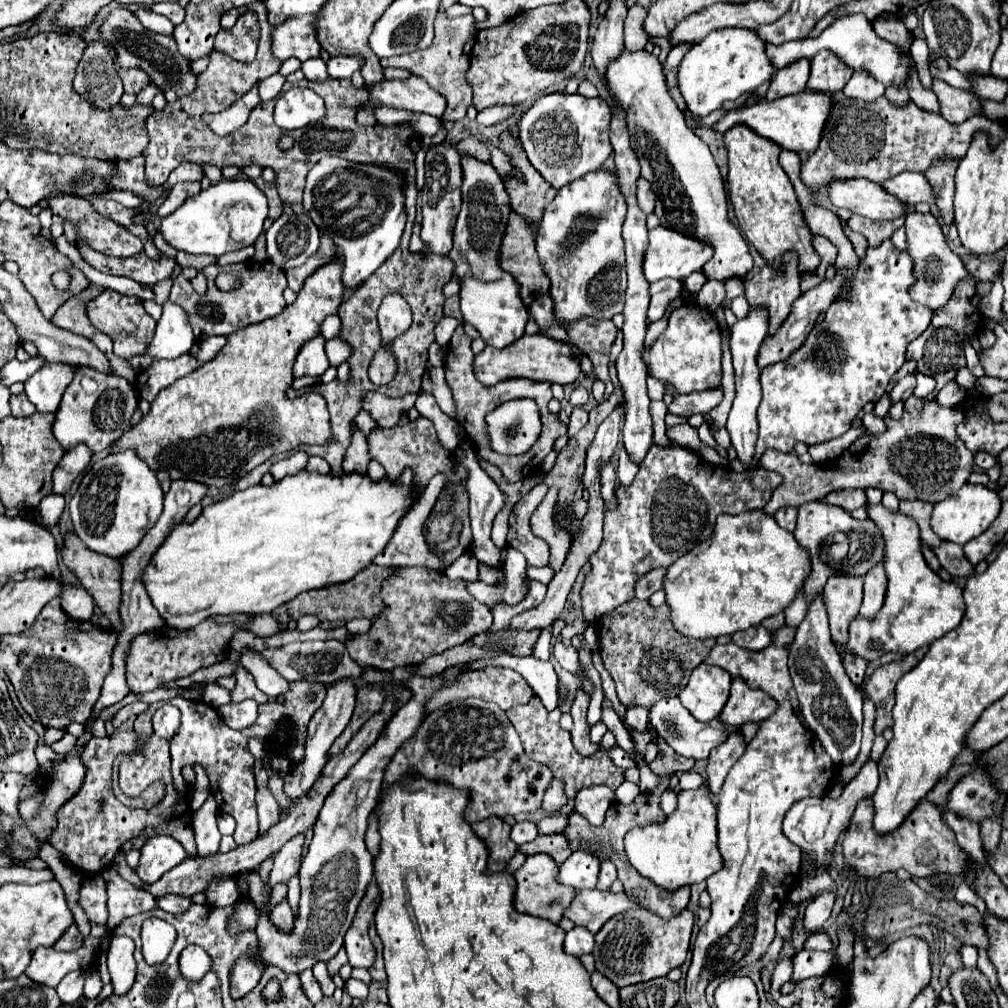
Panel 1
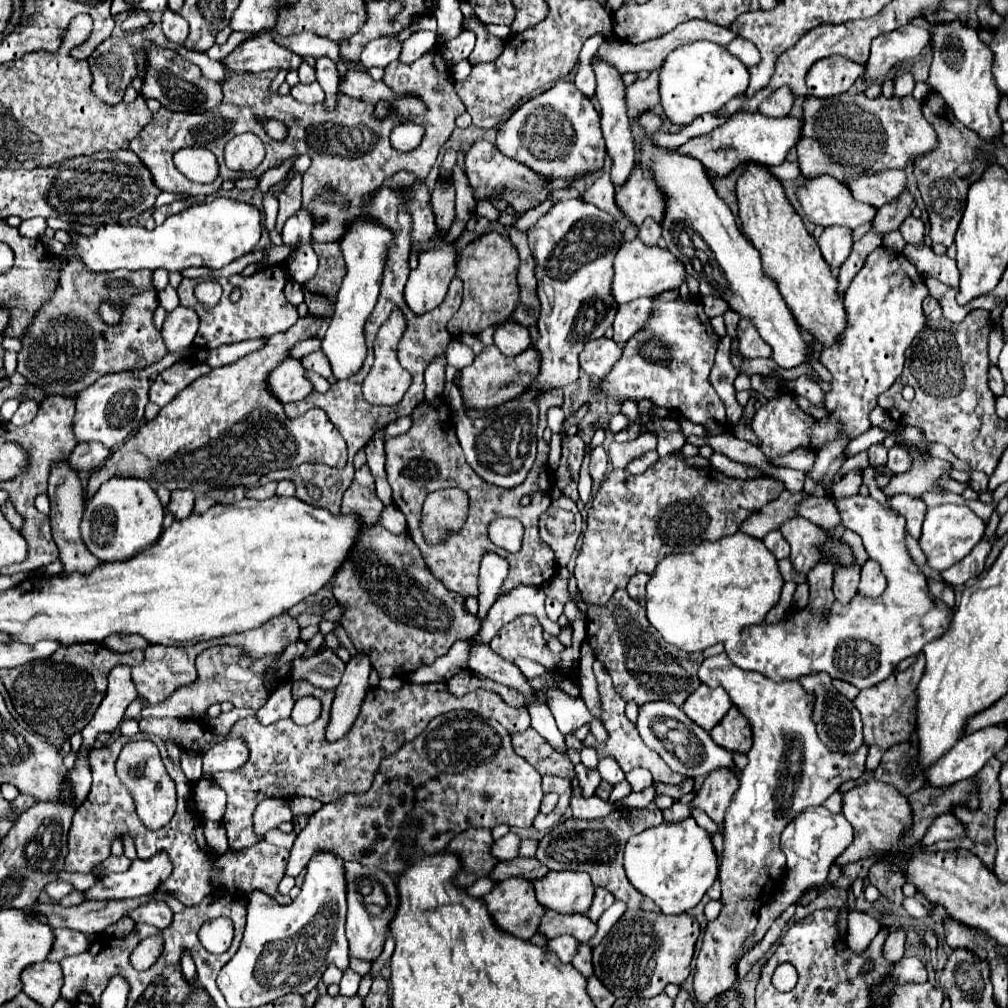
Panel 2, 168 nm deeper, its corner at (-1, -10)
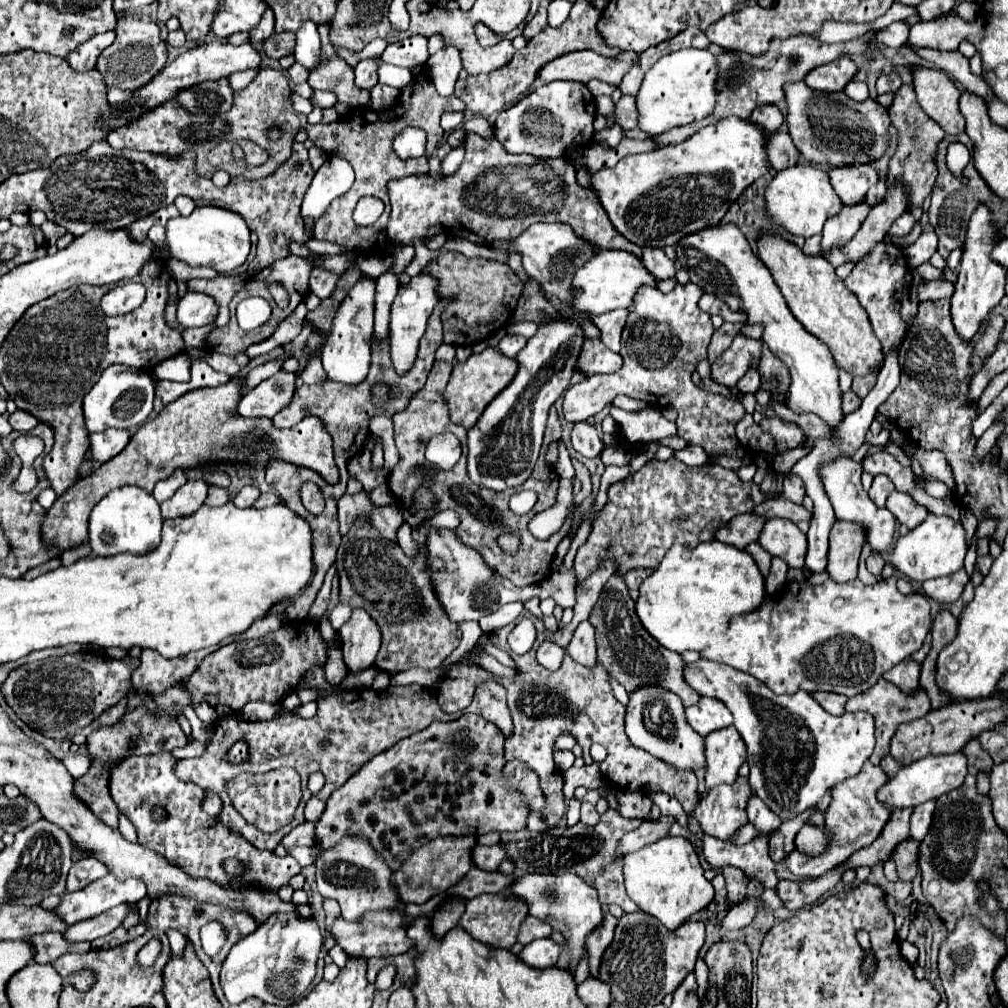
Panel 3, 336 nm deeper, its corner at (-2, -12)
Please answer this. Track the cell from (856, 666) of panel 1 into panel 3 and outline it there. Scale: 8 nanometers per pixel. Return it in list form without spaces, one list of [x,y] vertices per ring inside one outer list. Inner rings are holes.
[[[818,691],[818,693],[812,693],[812,697],[822,705],[822,709],[826,709],[830,715],[842,715],[844,713],[844,705],[846,705],[846,697],[842,695],[832,695],[832,693],[824,693],[824,691]]]

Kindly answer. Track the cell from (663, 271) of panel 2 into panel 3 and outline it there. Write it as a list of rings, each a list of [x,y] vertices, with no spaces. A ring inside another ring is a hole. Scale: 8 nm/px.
[[[598,251],[572,277],[572,287],[576,289],[572,307],[590,317],[618,307],[628,307],[632,305],[632,299],[640,285],[656,285],[656,279],[648,273],[640,259],[626,251]]]

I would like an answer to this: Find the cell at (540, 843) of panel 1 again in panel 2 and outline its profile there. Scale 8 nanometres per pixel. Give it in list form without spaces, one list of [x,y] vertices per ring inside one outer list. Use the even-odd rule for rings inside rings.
[[[517,857],[511,861],[501,861],[497,867],[491,871],[489,877],[495,881],[503,881],[509,877],[525,877],[525,879],[543,879],[549,873],[549,869],[543,863],[537,863],[535,857]]]

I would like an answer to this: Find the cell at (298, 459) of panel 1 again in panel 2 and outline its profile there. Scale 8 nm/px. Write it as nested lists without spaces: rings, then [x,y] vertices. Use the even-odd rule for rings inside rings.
[[[269,481],[267,485],[259,485],[259,487],[253,487],[247,497],[251,499],[269,499],[275,495],[275,489],[277,489],[277,481]]]

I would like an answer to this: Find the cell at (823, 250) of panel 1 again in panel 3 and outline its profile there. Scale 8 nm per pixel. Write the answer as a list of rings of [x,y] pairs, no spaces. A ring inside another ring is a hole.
[[[866,201],[852,207],[842,207],[842,213],[836,213],[824,225],[822,251],[828,251],[832,245],[848,243],[856,235],[868,213],[870,213],[870,205]]]

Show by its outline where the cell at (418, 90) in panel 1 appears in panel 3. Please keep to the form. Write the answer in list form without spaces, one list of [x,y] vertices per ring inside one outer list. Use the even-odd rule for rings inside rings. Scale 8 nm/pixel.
[[[320,55],[318,69],[310,69],[308,85],[312,89],[328,89],[336,93],[338,101],[350,107],[362,107],[370,101],[370,91],[362,91],[354,85],[354,69],[340,57]]]

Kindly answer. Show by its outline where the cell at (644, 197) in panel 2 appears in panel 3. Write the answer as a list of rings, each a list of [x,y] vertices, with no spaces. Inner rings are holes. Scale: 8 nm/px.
[[[728,117],[716,125],[702,127],[694,137],[684,143],[666,145],[648,153],[626,155],[614,167],[604,167],[592,175],[592,189],[598,193],[598,201],[606,209],[610,223],[628,241],[646,247],[674,247],[686,233],[720,225],[730,205],[768,169],[768,155],[764,149],[768,135],[754,123],[738,117]]]

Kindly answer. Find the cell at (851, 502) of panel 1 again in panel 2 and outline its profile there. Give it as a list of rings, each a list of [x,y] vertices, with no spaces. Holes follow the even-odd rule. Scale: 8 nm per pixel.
[[[809,497],[797,507],[797,513],[823,529],[841,527],[841,517],[833,497]]]

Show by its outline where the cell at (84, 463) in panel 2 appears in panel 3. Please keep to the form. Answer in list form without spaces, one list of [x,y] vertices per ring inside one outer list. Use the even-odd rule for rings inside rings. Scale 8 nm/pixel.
[[[106,429],[102,433],[90,435],[90,451],[92,459],[98,463],[106,463],[116,457],[130,441],[130,433],[126,429]]]

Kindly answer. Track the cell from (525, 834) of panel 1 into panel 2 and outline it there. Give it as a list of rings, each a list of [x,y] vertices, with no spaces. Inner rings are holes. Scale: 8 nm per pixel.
[[[507,833],[505,837],[501,837],[501,839],[497,839],[493,843],[493,849],[491,851],[493,851],[493,855],[499,861],[503,861],[503,859],[515,859],[515,857],[519,857],[519,845],[521,845],[519,835]]]

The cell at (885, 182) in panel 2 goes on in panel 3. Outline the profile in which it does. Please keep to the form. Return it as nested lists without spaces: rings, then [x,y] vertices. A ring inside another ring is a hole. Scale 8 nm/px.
[[[844,165],[828,169],[830,185],[844,205],[856,205],[866,197],[870,185],[878,181],[878,171],[870,165]]]

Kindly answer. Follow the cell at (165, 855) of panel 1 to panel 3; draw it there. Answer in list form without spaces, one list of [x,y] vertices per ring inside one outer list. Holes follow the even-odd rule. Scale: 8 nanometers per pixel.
[[[106,875],[80,891],[66,893],[56,909],[52,909],[66,925],[92,919],[120,903],[136,903],[146,895],[146,885],[140,879],[120,881]]]

